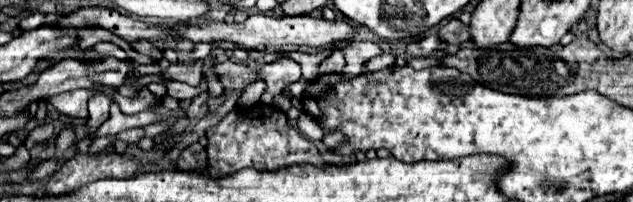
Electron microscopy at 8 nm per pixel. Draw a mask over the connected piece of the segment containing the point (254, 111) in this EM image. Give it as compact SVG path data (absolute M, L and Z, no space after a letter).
M254 105L250 109L230 111L216 127L206 131L208 139L208 175L226 177L240 169L280 169L288 165L326 165L314 141L300 135L300 131L288 125L282 109L274 105Z

